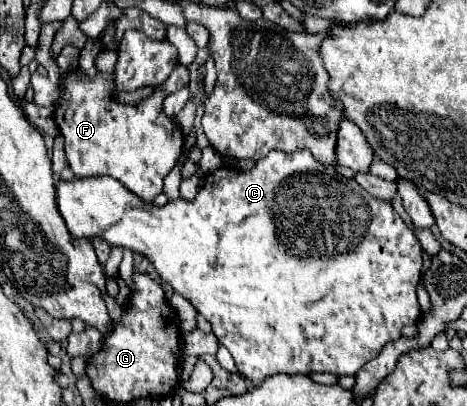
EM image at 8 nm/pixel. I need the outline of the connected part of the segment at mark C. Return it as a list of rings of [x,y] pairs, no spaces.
[[[273,151],[265,159],[257,161],[253,169],[247,171],[221,167],[203,177],[203,185],[193,201],[177,199],[177,201],[169,201],[165,207],[155,207],[151,203],[137,199],[113,177],[87,177],[87,179],[57,183],[57,205],[73,237],[87,237],[87,239],[101,237],[113,247],[123,247],[147,257],[153,263],[159,277],[165,283],[169,283],[175,293],[185,297],[197,309],[197,313],[201,313],[211,323],[219,343],[227,347],[229,353],[233,355],[239,375],[249,379],[255,387],[261,385],[261,381],[265,381],[267,377],[277,373],[287,373],[287,375],[333,373],[337,377],[357,375],[357,371],[365,363],[369,363],[373,357],[377,357],[377,353],[381,353],[385,343],[397,341],[397,337],[401,337],[401,329],[405,325],[413,325],[421,317],[421,309],[417,303],[417,283],[421,279],[423,251],[415,233],[393,211],[393,207],[365,193],[365,189],[361,189],[357,181],[339,175],[335,165],[321,165],[319,161],[313,159],[309,151],[297,151],[291,155]]]

